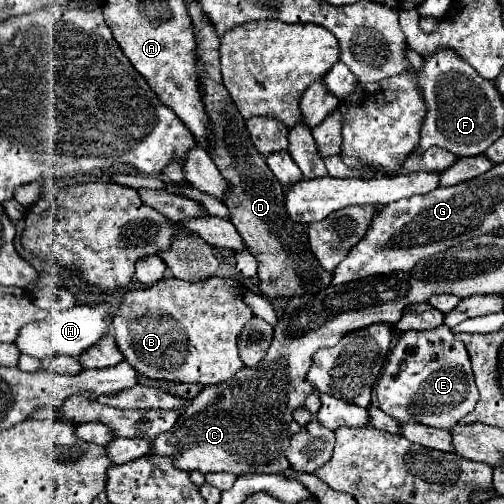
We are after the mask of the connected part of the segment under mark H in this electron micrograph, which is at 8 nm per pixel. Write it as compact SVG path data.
M77 305L69 311L51 311L45 321L39 323L27 323L23 329L19 329L19 337L15 339L15 345L21 353L27 353L37 359L45 359L51 355L73 355L77 357L85 349L89 349L97 339L101 339L105 333L109 333L109 315L107 305L87 307Z

